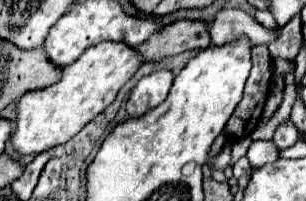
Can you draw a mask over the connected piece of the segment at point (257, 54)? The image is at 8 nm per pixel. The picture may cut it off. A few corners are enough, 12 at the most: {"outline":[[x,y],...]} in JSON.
{"outline":[[253,47],[243,99],[223,129],[235,141],[253,133],[271,91],[273,59]]}

